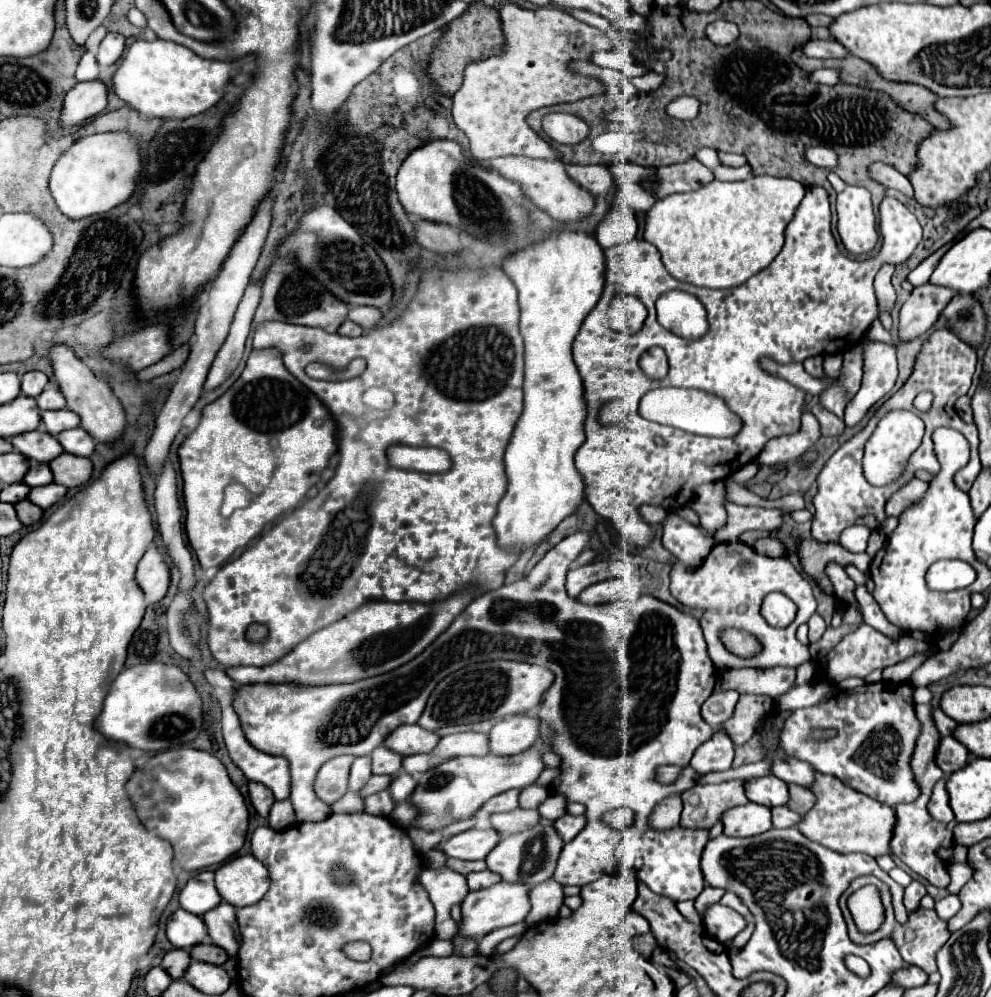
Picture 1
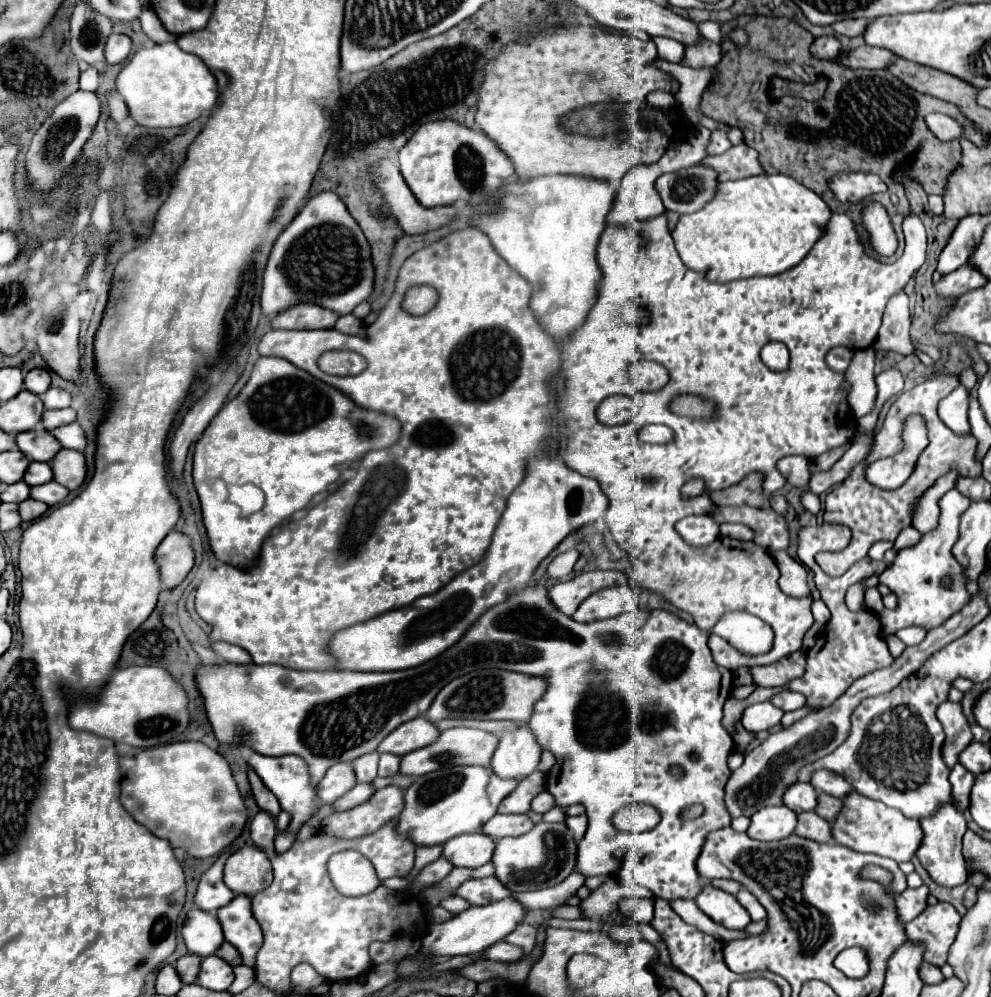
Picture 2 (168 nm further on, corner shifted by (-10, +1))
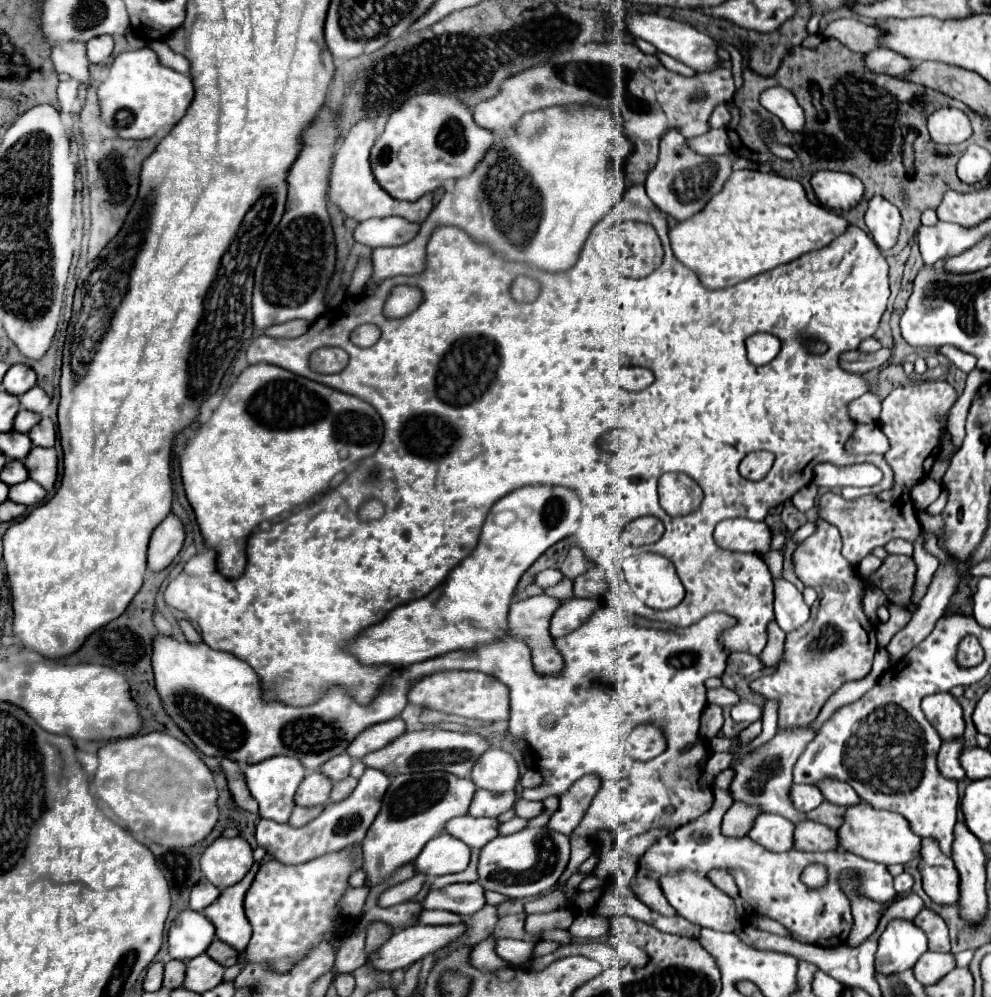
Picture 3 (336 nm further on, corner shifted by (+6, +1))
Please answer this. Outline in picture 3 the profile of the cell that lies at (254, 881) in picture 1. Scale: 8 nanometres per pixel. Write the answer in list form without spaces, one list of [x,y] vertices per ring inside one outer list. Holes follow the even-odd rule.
[[[240,836],[216,838],[202,854],[202,874],[220,890],[238,884],[250,870],[252,848]]]

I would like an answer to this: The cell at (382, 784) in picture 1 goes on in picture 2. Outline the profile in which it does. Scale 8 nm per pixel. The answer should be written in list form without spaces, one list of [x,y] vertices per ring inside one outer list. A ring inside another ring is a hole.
[[[356,784],[350,792],[346,792],[342,798],[338,798],[338,800],[332,804],[332,808],[334,808],[334,812],[350,810],[352,806],[358,806],[358,804],[366,802],[372,794],[374,794],[372,784]]]

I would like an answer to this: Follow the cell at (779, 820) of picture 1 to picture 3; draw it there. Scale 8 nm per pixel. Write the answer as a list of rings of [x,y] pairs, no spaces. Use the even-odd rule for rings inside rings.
[[[812,820],[796,822],[796,850],[832,850],[838,848],[838,836],[832,828]]]

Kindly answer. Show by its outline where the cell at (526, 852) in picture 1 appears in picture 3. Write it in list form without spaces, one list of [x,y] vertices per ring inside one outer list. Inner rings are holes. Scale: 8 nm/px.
[[[548,826],[542,828],[524,828],[510,836],[498,836],[490,840],[482,852],[478,862],[478,882],[486,890],[494,890],[506,894],[510,898],[526,898],[536,896],[550,890],[558,878],[562,876],[570,858],[570,838],[550,830]],[[544,832],[544,844],[542,844]],[[546,888],[546,890],[538,890]]]

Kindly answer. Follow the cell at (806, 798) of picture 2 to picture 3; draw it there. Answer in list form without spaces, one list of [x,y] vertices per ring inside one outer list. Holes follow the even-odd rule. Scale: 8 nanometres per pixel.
[[[792,784],[790,788],[790,800],[800,812],[810,812],[814,810],[824,798],[820,790],[812,784]]]

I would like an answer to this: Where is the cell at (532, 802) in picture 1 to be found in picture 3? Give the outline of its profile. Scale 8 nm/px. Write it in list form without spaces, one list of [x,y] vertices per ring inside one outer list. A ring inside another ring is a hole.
[[[520,798],[520,800],[514,804],[514,810],[516,810],[516,816],[534,818],[534,816],[538,816],[538,814],[544,810],[544,806],[542,806],[542,802],[532,802],[532,800]]]

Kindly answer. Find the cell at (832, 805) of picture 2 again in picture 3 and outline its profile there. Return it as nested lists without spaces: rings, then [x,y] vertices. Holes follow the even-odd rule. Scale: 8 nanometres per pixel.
[[[824,802],[820,804],[820,808],[814,808],[812,812],[808,812],[806,816],[814,822],[820,822],[832,830],[840,828],[842,824],[842,814],[844,814],[844,806],[836,806],[836,804],[830,804],[830,802]]]

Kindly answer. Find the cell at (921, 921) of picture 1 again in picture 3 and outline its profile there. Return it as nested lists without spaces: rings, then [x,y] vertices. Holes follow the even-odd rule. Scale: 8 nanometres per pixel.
[[[924,908],[912,922],[928,936],[930,952],[950,952],[948,928],[946,928],[944,920],[940,920],[940,916],[936,916],[930,908]]]

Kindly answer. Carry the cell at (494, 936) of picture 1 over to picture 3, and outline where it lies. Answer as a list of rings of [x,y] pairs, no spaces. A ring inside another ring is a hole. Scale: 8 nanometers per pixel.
[[[496,940],[496,954],[508,962],[512,962],[514,966],[526,964],[530,960],[534,944],[532,942],[520,942],[520,940]]]

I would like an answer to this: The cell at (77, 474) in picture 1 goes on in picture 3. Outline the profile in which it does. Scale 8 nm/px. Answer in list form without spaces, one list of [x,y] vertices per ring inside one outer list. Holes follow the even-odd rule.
[[[34,446],[32,452],[26,456],[24,466],[30,472],[30,478],[44,488],[44,490],[52,490],[56,484],[56,476],[58,476],[58,454],[54,448],[40,448]]]

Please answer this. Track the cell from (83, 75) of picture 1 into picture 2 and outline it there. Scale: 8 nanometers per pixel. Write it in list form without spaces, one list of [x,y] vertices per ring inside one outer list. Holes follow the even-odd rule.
[[[86,68],[80,74],[80,90],[84,90],[84,92],[96,92],[98,84],[100,84],[100,74],[94,68]]]

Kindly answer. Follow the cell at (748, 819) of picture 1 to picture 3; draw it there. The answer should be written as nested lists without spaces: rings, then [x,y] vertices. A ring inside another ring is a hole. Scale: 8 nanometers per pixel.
[[[762,812],[756,818],[752,832],[748,832],[748,838],[752,838],[754,842],[762,844],[764,848],[768,848],[772,852],[786,852],[794,844],[792,830],[794,830],[794,824],[790,820],[786,820],[784,816]]]

